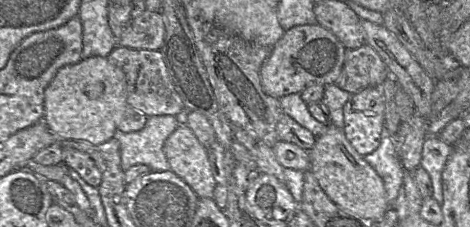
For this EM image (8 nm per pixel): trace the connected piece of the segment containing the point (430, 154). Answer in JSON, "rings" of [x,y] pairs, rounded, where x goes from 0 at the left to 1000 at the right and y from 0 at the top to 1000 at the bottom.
{"rings":[[[911,595],[900,639],[894,731],[915,771],[921,811],[919,868],[936,903],[945,885],[940,762],[962,661],[964,639],[949,634],[934,599]]]}

